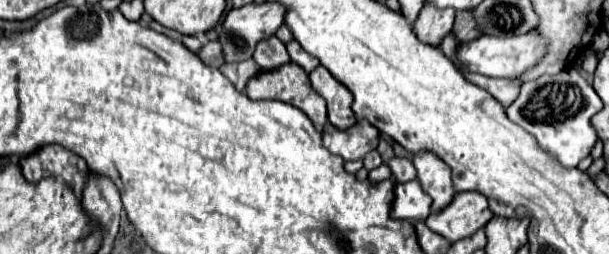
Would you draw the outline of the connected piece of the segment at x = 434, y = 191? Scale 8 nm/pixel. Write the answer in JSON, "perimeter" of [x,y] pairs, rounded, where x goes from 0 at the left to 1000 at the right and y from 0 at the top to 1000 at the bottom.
{"perimeter":[[[691,594],[678,610],[678,642],[685,665],[685,697],[695,728],[695,752],[711,783],[708,831],[718,839],[747,776],[741,665],[718,610],[708,610],[708,594]]]}

